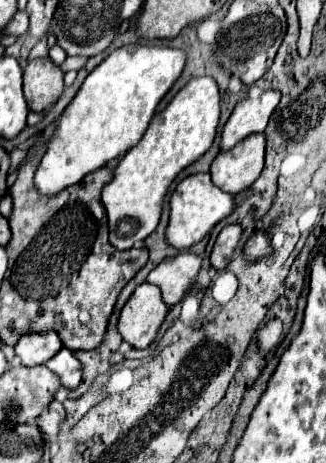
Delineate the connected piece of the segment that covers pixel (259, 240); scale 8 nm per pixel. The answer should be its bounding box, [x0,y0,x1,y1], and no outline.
[244,233,270,259]

